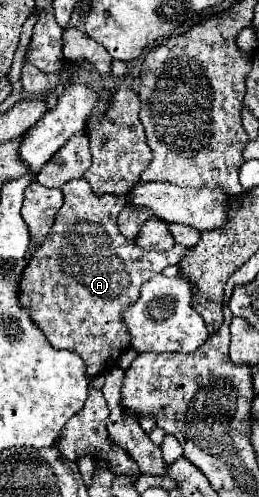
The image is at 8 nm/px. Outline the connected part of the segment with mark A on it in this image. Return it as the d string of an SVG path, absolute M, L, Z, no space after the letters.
M84 178L70 180L62 186L64 204L58 210L50 234L32 252L22 278L22 304L30 310L34 322L42 328L54 348L68 348L78 352L86 362L86 374L96 378L112 370L118 358L130 348L132 336L124 322L124 312L138 300L140 288L146 280L160 274L166 266L178 264L186 256L186 246L176 244L172 250L144 250L136 244L138 238L120 234L116 218L126 204L124 196L94 194Z

